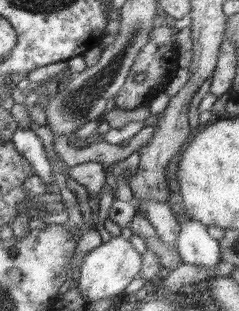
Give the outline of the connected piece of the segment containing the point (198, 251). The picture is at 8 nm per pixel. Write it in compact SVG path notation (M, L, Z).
M193 218L183 221L180 225L181 232L176 247L182 263L207 268L220 263L220 243L209 235L208 226Z

